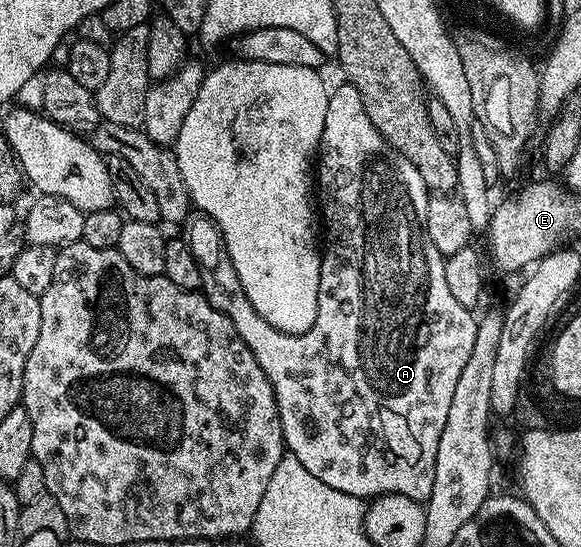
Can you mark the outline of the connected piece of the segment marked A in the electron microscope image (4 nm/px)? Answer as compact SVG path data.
M349 83L341 84L330 89L328 115L324 115L320 160L316 165L316 185L320 193L322 189L320 217L324 222L324 248L321 250L318 310L314 325L308 332L293 335L282 333L261 317L252 303L248 303L248 295L244 295L244 287L240 287L240 275L236 275L236 267L232 267L232 259L226 250L222 233L210 217L191 216L188 221L190 230L184 233L184 240L190 244L192 255L196 255L196 263L200 263L202 296L208 299L208 303L212 303L212 307L216 307L216 311L232 319L236 335L244 339L248 351L256 355L260 371L264 371L264 375L268 375L272 383L282 424L282 438L286 440L289 456L300 459L300 463L304 463L304 467L308 467L308 471L312 471L312 475L316 475L320 483L328 483L328 487L336 487L336 491L344 491L344 495L373 499L386 493L399 493L413 501L425 503L432 495L432 479L436 479L436 447L440 443L440 431L444 431L444 423L448 423L448 410L452 408L456 379L460 379L460 371L464 371L464 363L468 363L468 355L472 355L478 322L475 314L460 307L460 303L456 303L456 298L452 296L452 291L448 291L448 282L444 280L445 260L426 234L426 212L431 194L424 179L420 179L420 171L416 171L416 167L412 167L412 163L408 163L404 155L397 153L384 139L384 135L376 131L376 127L372 127L372 119L368 119L364 103L360 103L360 91L356 91L356 87Z

